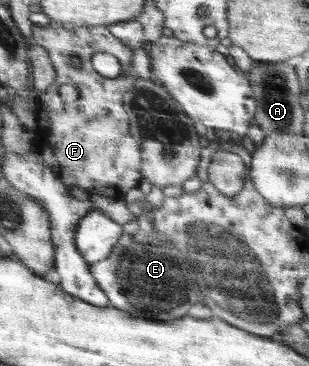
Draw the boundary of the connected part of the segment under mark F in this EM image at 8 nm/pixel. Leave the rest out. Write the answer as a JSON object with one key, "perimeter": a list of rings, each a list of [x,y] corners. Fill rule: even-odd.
{"perimeter":[[[51,21],[45,26],[34,25],[32,43],[43,46],[49,54],[49,59],[56,71],[55,81],[49,86],[48,91],[41,92],[37,97],[35,142],[41,147],[44,163],[53,171],[54,177],[63,184],[93,191],[95,194],[108,196],[115,199],[124,199],[129,190],[138,188],[143,180],[141,173],[141,147],[129,133],[129,121],[124,108],[123,96],[131,86],[138,81],[138,74],[133,70],[133,49],[123,45],[117,37],[113,37],[109,26],[95,25],[91,27],[73,26],[71,24]],[[95,53],[113,54],[121,65],[119,77],[109,79],[99,75],[92,64]],[[71,56],[81,58],[80,66],[74,66]],[[61,85],[71,85],[79,93],[77,100],[69,102],[59,95]]]}

